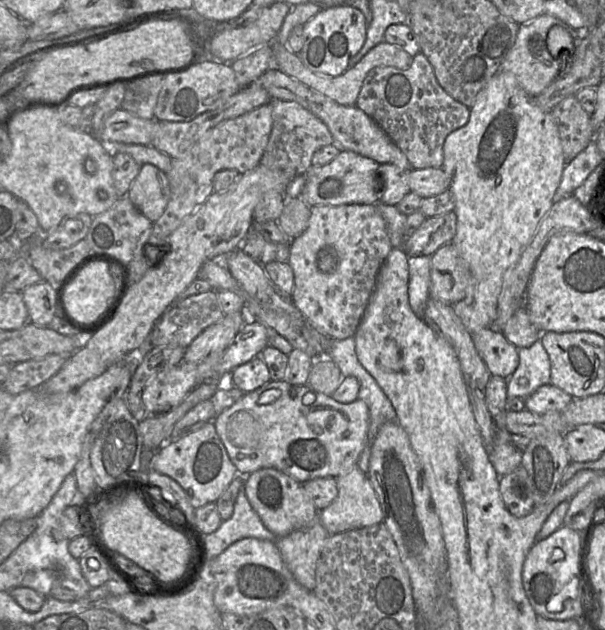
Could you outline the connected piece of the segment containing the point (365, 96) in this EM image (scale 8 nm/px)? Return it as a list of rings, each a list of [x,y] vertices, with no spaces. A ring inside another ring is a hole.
[[[421,52],[413,57],[407,69],[391,66],[371,69],[363,81],[356,106],[392,139],[406,155],[412,169],[440,168],[446,137],[463,127],[470,118],[470,108],[443,90],[431,64]]]

